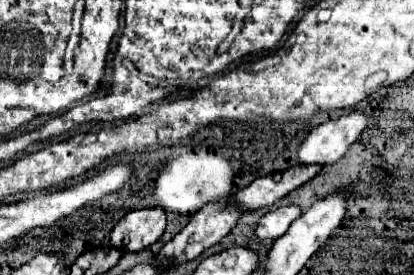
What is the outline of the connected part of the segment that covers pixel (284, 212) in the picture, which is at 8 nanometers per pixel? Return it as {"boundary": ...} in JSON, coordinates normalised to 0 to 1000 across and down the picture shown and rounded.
{"boundary":[[[715,742],[676,749],[676,756],[657,764],[657,771],[643,771],[628,793],[623,822],[618,822],[618,858],[628,873],[667,873],[667,865],[676,865],[696,836],[696,822],[715,793],[725,793],[725,778],[729,778],[725,749],[715,749]]]}

